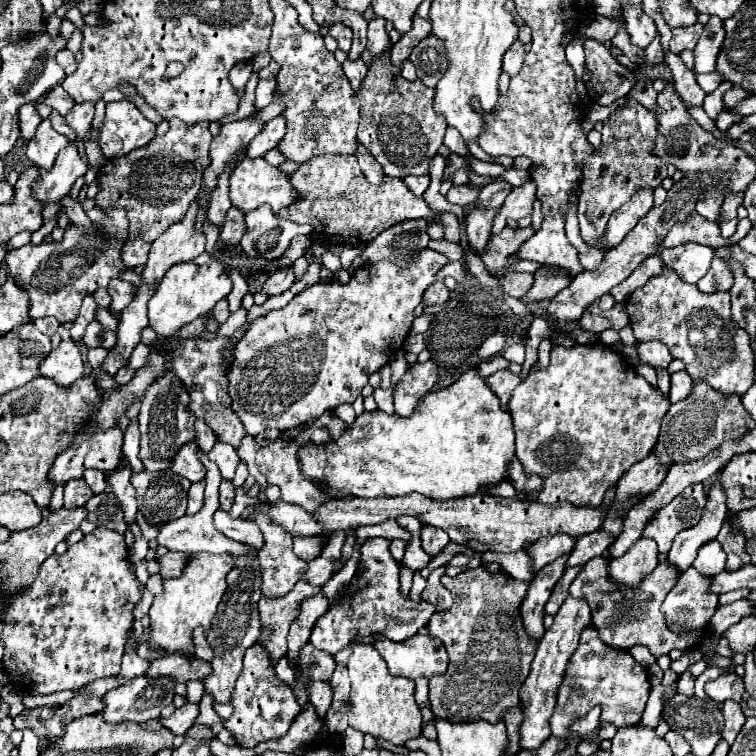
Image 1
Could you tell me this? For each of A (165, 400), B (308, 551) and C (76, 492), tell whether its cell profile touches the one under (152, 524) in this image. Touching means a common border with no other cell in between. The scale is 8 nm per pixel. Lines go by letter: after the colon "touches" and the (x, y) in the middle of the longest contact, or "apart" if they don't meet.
A: touches (155, 472)
B: apart
C: apart

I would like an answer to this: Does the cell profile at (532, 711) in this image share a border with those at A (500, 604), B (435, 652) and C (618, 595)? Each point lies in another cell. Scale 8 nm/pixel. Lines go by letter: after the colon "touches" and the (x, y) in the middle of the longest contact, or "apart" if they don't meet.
A: touches (529, 671)
B: apart
C: touches (586, 603)

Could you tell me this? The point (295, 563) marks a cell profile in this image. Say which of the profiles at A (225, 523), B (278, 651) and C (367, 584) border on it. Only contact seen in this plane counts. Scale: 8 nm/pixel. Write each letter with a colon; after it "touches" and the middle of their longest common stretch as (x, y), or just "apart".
A: touches (262, 533)
B: touches (285, 595)
C: apart

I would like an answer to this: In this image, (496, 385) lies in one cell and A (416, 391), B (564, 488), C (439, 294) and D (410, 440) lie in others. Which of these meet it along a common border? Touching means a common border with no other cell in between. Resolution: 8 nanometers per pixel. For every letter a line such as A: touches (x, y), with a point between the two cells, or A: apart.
A: apart
B: touches (510, 396)
C: apart
D: touches (497, 397)

